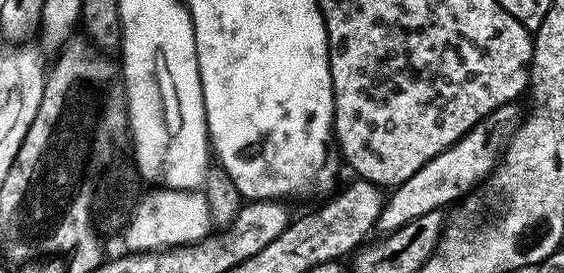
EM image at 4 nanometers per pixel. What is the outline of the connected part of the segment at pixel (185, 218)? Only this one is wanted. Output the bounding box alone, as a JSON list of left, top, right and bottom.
[121,189,212,252]

